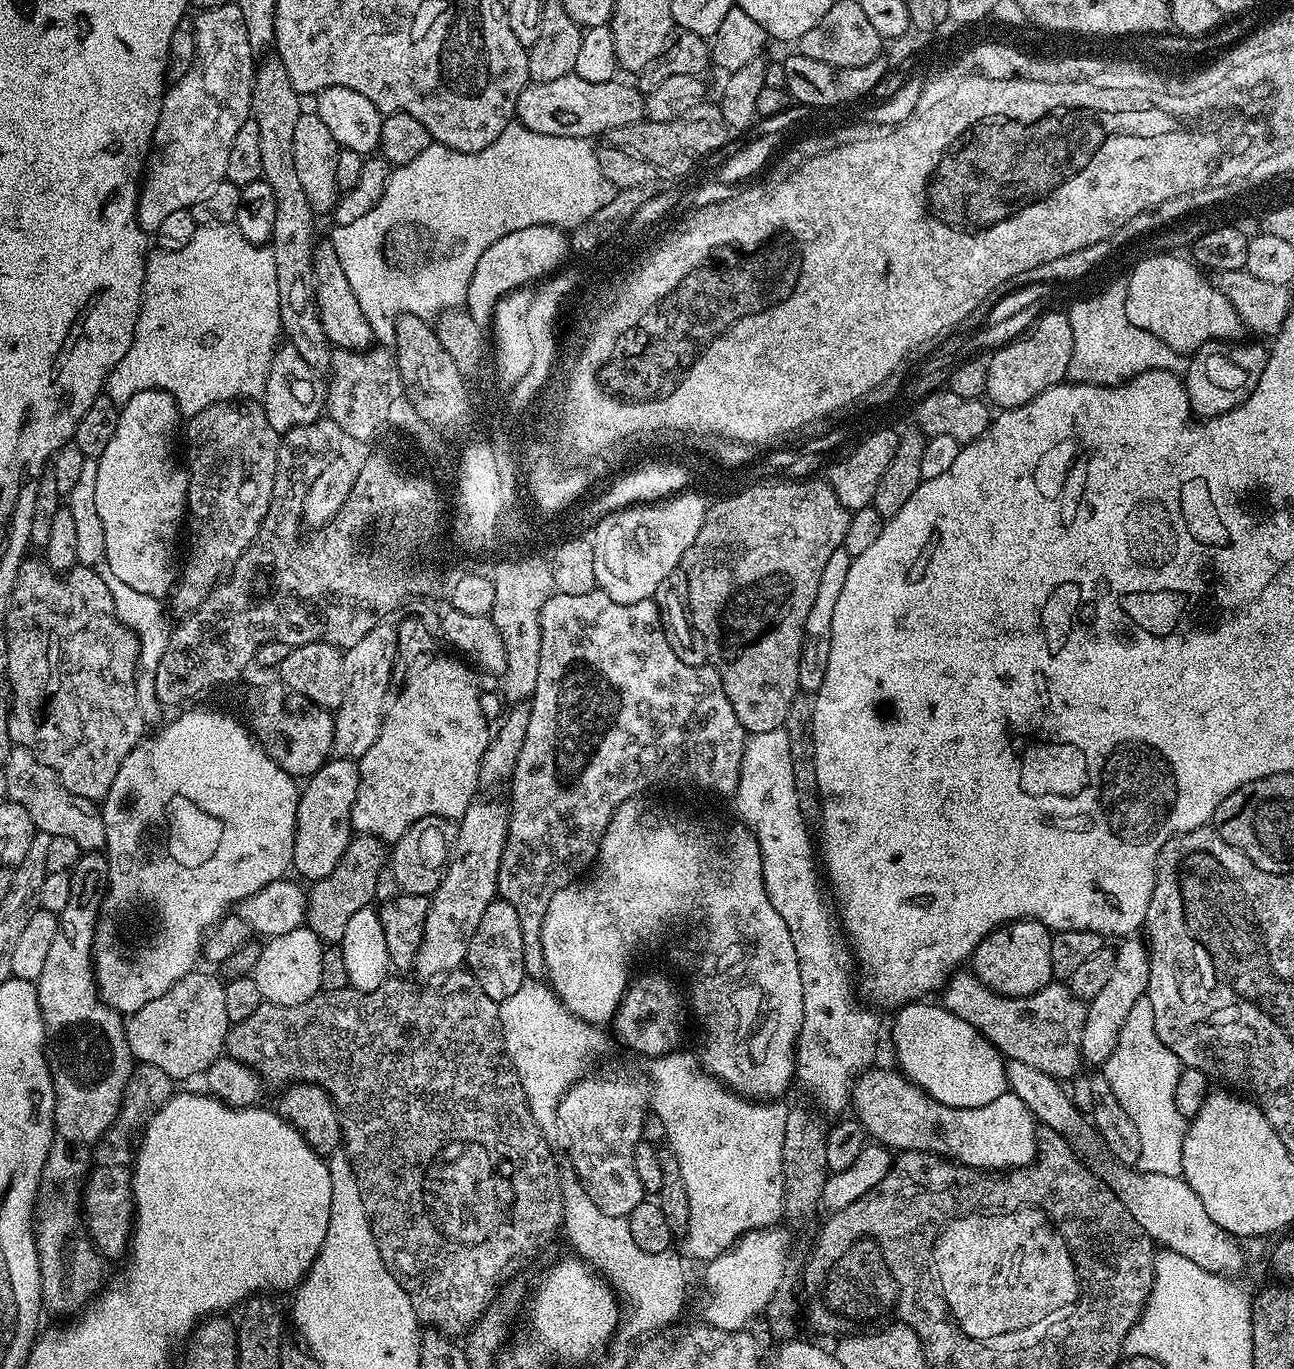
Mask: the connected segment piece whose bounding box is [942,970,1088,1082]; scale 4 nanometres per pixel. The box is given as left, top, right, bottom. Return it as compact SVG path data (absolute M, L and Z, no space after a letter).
M957 970L949 976L948 983L944 985L943 996L942 1006L947 1012L962 1018L962 1022L970 1022L970 1026L981 1032L999 1049L1000 1055L1008 1060L1026 1062L1026 1066L1034 1066L1034 1070L1042 1070L1042 1074L1050 1074L1061 1082L1071 1081L1081 1071L1080 1047L1088 1006L1068 989L1067 983L1047 984L1042 990L1029 996L999 996L994 990L987 988L975 972Z

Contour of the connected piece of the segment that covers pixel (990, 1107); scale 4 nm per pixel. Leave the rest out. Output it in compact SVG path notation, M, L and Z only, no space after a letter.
M880 1067L861 1071L850 1091L851 1111L877 1145L897 1153L931 1152L953 1164L997 1174L1027 1168L1035 1161L1038 1121L1018 1094L1005 1090L986 1106L955 1108L938 1102L899 1071Z

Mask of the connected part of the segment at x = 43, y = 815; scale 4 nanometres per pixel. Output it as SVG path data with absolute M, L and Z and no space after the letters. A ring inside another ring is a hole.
M13 746L6 762L2 765L6 774L8 799L26 806L37 832L45 832L51 836L71 838L78 842L84 852L94 852L104 848L106 830L101 809L95 803L81 796L70 794L66 786L50 771L34 754L25 748Z

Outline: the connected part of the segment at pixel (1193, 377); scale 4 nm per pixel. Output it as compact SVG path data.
M1211 340L1201 346L1197 352L1191 353L1188 360L1188 370L1184 373L1182 379L1186 394L1190 398L1193 416L1207 418L1226 414L1242 402L1246 402L1246 398L1250 398L1250 394L1258 386L1258 382L1262 378L1262 370L1268 361L1269 349L1265 345L1263 348L1260 344L1240 343L1231 340Z

